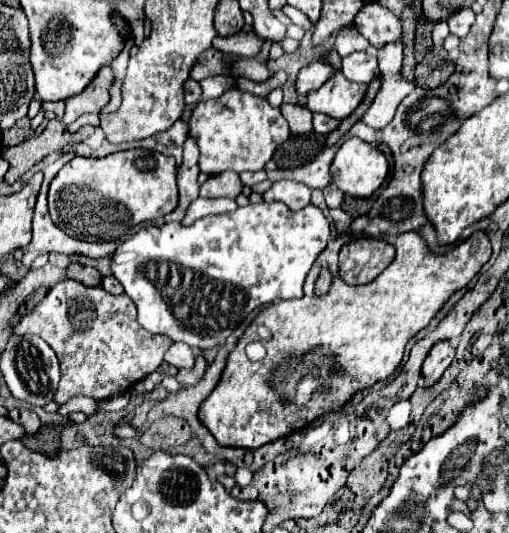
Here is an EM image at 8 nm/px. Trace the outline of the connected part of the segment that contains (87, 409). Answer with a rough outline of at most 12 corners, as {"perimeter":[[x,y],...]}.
{"perimeter":[[73,397],[59,407],[67,417],[73,411],[81,411],[87,417],[97,415],[99,407],[95,399]]}

